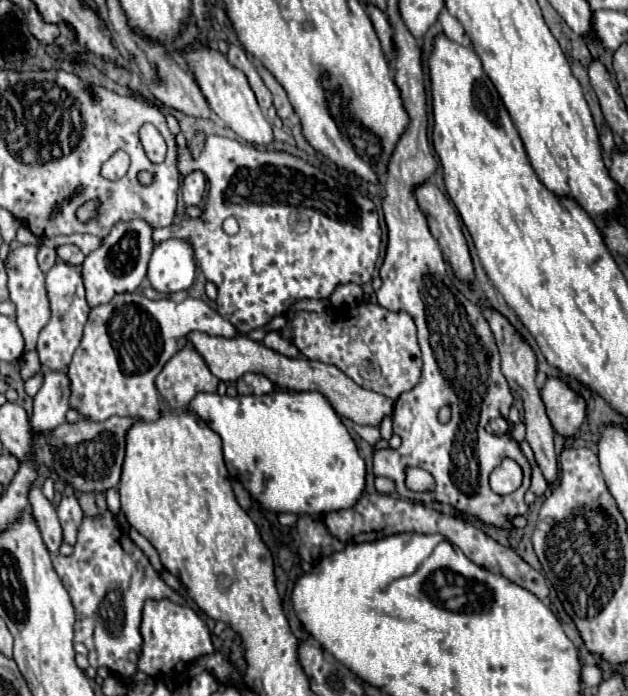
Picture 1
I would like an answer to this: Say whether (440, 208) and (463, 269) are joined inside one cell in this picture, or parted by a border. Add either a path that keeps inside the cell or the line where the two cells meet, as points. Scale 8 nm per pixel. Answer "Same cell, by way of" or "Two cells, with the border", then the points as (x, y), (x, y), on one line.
Same cell, by way of (445, 231)

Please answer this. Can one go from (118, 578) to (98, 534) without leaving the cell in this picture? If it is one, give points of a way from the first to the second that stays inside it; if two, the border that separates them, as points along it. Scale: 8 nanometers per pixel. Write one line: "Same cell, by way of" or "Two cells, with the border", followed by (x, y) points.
Same cell, by way of (115, 572), (97, 559), (103, 549)

